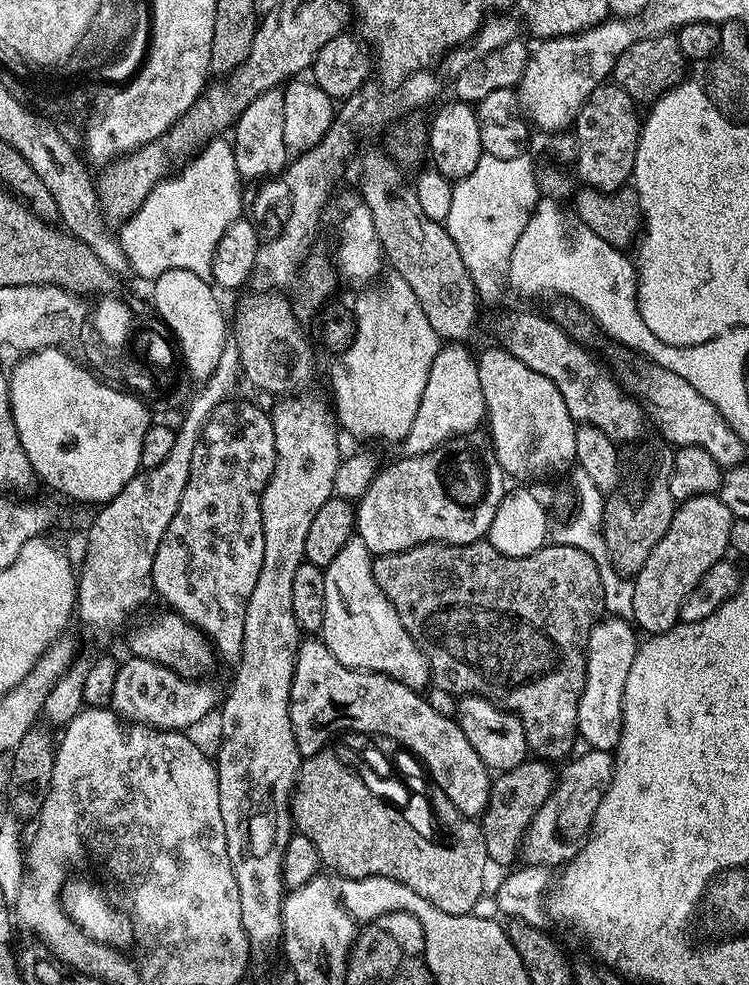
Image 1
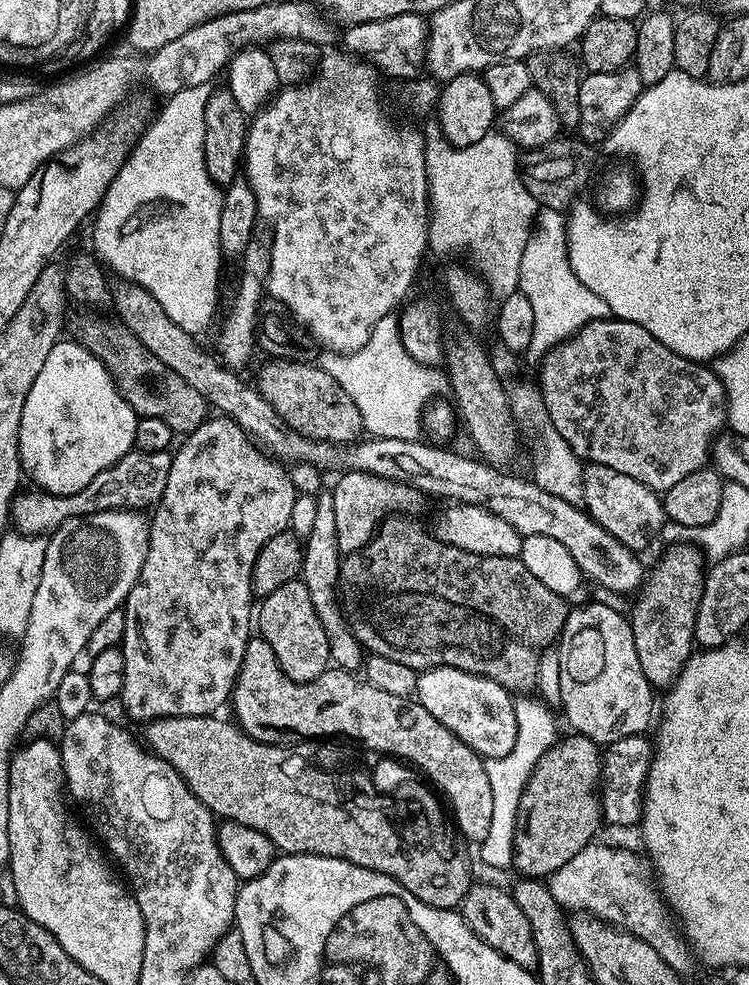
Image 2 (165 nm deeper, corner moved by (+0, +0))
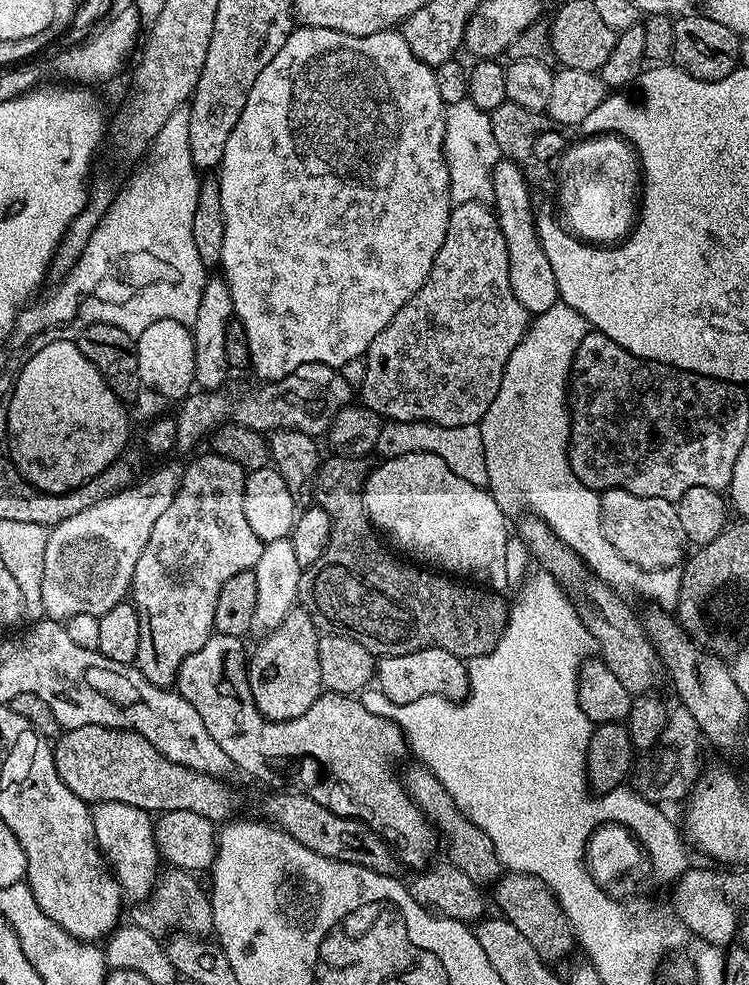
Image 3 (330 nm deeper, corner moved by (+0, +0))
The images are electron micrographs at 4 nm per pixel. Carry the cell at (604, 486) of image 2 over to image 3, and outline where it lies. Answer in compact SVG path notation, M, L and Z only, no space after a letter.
M617 488L599 493L599 498L602 534L610 541L610 546L622 554L622 558L646 569L675 568L685 559L686 537L673 501L666 498L642 498Z

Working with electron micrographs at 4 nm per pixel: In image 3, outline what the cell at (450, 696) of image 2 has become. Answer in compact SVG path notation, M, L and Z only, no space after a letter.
M441 648L414 650L410 654L379 657L375 683L378 691L386 694L395 704L418 702L423 696L444 696L457 702L468 695L468 665L461 657Z

